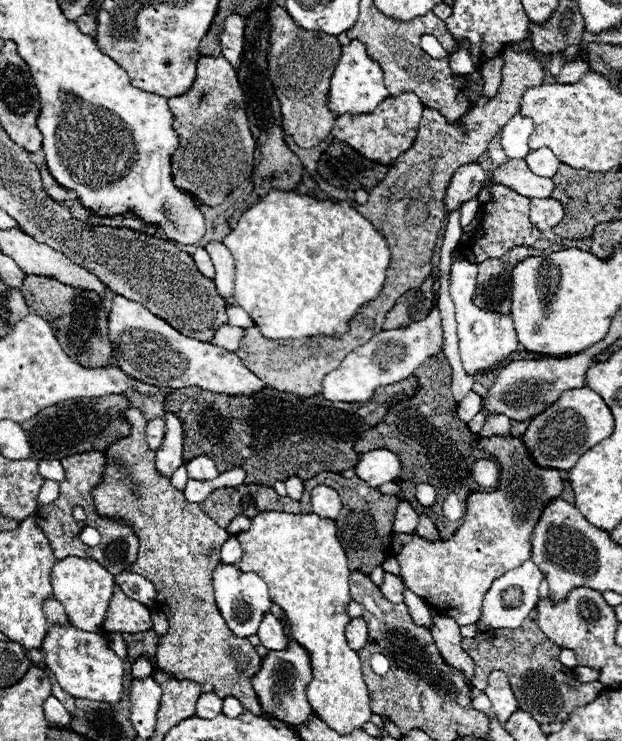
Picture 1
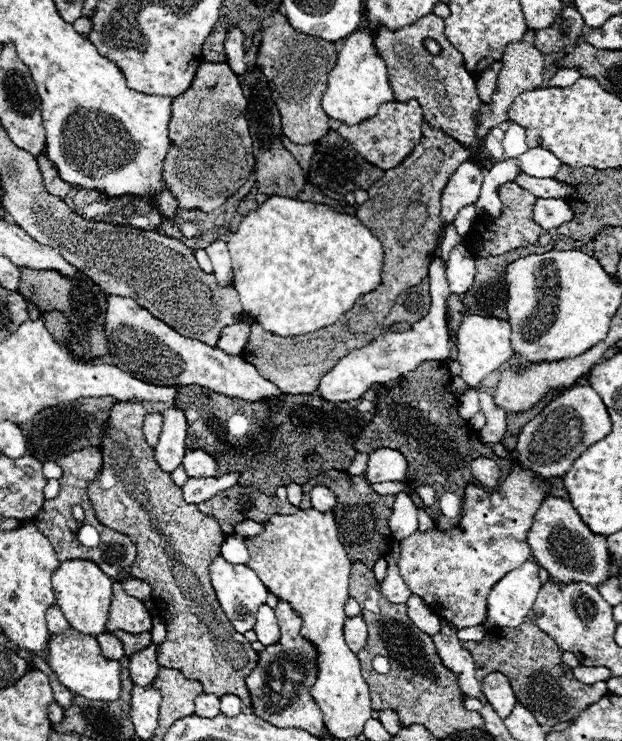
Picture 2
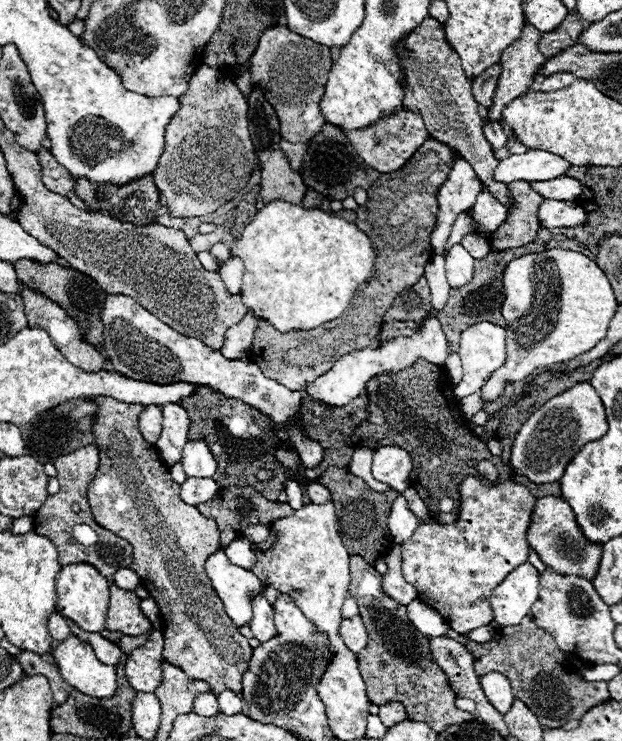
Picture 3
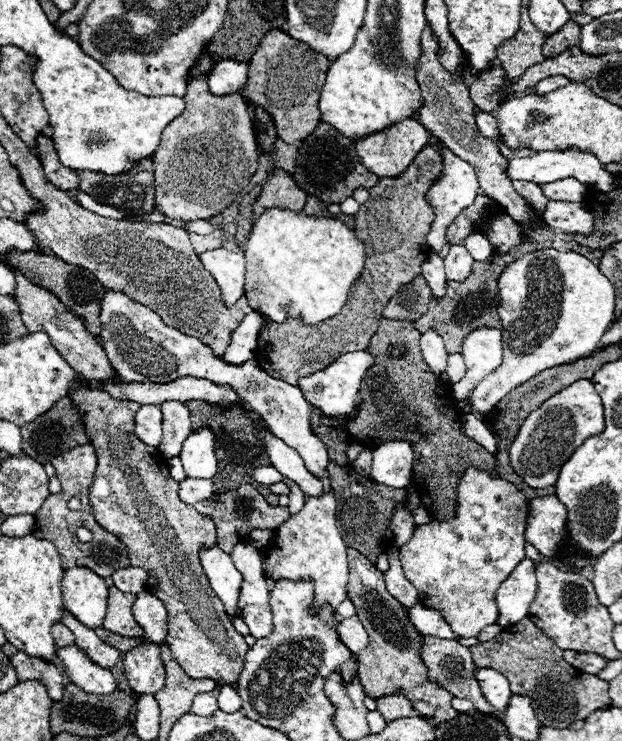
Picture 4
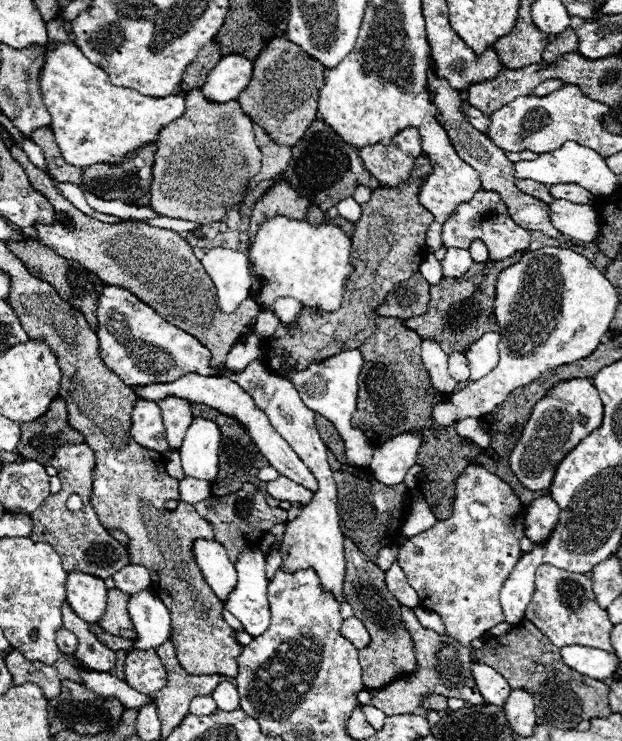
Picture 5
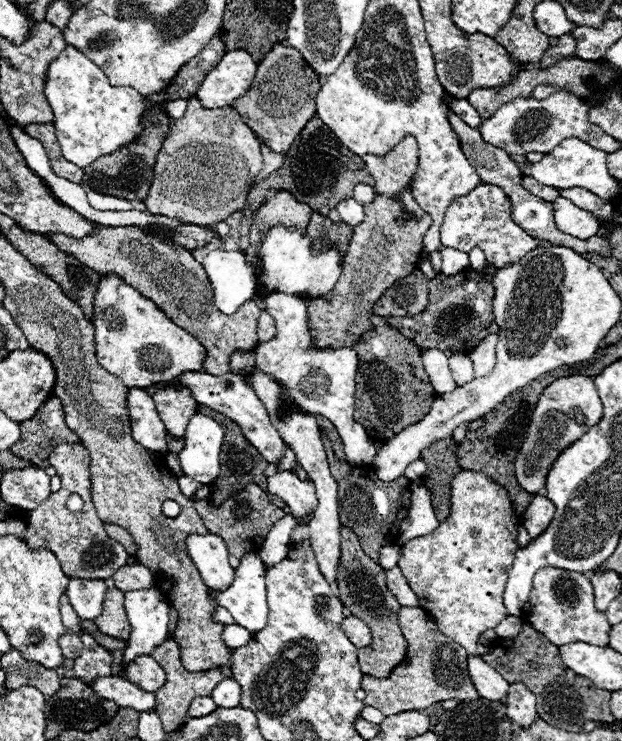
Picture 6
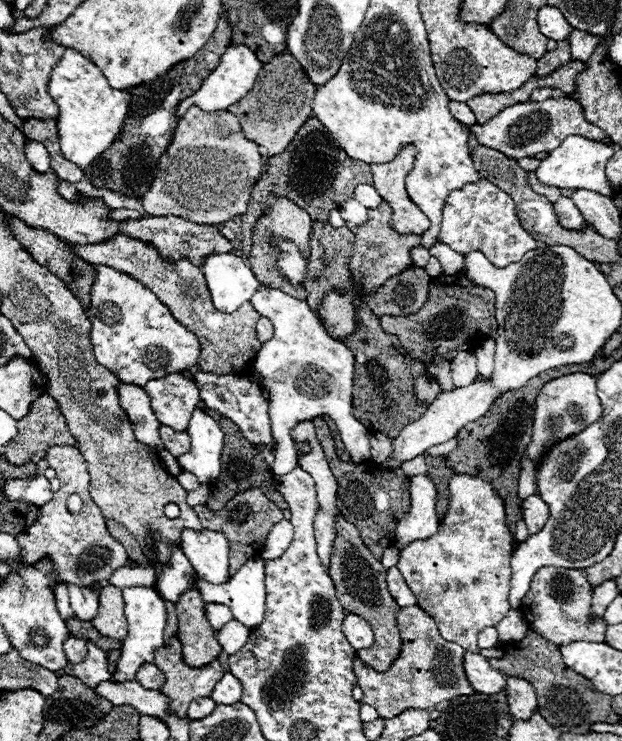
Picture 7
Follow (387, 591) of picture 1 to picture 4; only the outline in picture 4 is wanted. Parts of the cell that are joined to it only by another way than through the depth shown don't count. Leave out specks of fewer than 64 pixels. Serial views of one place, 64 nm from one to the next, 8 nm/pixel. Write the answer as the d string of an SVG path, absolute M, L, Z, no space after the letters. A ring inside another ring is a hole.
M392 546L388 550L388 562L390 562L390 568L388 572L384 572L384 584L386 584L386 590L398 600L402 602L402 606L410 608L418 602L418 592L416 588L404 578L404 572L402 572L402 564L400 564L400 558L398 558L398 548Z

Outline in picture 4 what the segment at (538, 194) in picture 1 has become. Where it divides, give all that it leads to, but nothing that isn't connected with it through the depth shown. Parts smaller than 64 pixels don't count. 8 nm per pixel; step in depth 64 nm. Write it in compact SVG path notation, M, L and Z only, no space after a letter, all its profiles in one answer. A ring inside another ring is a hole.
M564 178L560 182L550 182L540 186L548 200L568 200L568 202L582 202L586 196L586 186L576 178Z

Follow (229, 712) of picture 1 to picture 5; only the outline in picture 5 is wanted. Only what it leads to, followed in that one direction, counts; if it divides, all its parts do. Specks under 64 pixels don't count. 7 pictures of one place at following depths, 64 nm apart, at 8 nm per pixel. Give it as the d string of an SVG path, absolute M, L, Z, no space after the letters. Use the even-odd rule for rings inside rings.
M222 680L222 682L216 686L212 698L216 700L216 704L218 704L220 710L232 712L232 710L238 710L238 708L240 708L238 690L236 690L236 686L234 686L232 682L228 682L228 680Z

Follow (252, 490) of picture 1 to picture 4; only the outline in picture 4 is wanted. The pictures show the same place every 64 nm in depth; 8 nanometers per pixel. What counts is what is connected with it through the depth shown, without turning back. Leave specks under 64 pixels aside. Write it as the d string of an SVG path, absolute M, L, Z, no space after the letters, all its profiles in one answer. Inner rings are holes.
M244 484L244 486L236 488L236 490L228 490L224 494L214 494L214 498L208 498L206 502L198 502L196 510L202 516L208 516L208 518L214 520L216 530L218 530L218 546L222 550L226 550L226 554L232 552L234 544L238 544L240 538L248 538L248 532L252 528L274 530L282 522L286 522L286 518L290 518L288 506L270 506L260 496L260 492L254 486L250 486L250 484Z

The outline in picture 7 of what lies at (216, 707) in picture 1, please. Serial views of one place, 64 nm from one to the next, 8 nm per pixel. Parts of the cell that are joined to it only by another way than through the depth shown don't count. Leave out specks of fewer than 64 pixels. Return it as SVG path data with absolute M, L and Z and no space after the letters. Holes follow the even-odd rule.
M196 698L188 708L188 718L190 720L206 718L208 714L212 714L214 708L216 708L216 702L212 698Z

